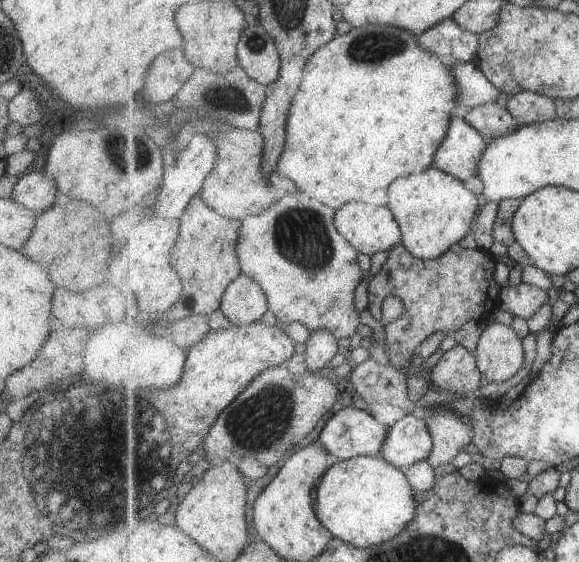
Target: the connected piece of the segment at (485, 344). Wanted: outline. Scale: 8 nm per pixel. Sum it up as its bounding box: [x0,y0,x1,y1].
[475,323,525,382]

